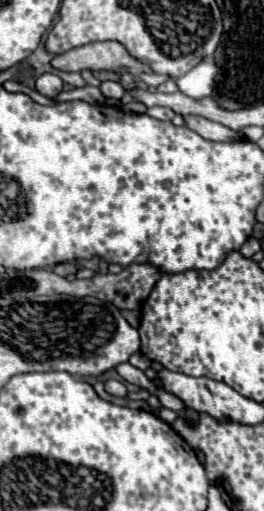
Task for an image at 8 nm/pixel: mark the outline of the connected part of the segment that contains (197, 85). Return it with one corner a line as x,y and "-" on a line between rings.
203,61
199,65
195,65
189,73
185,73
183,77
175,79
177,85
181,85
181,91
189,97
201,99
201,97
209,97
213,93
213,85
215,85
215,75
217,75
219,67
211,61

